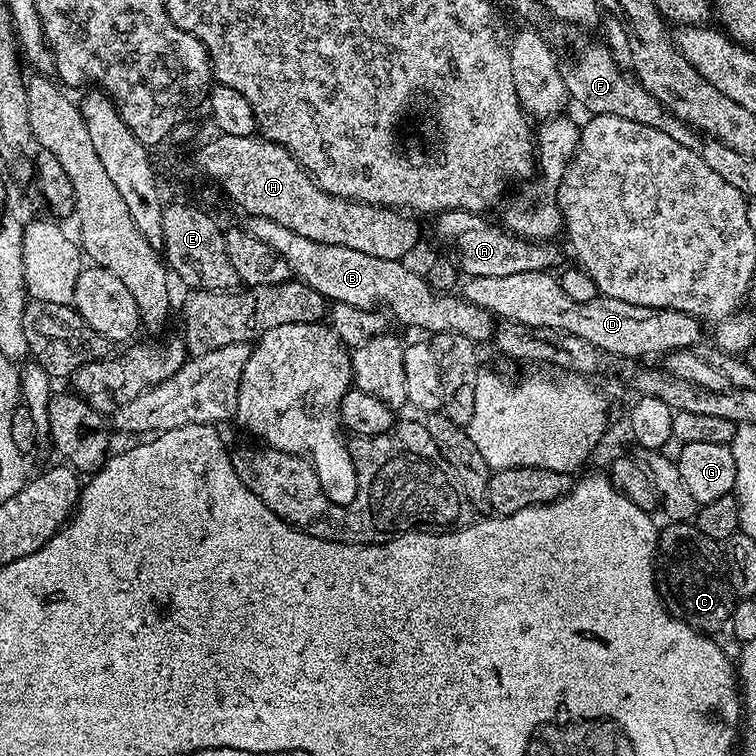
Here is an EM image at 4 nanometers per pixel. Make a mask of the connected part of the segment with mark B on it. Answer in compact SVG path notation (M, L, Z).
M261 216L251 217L246 227L254 234L254 238L266 242L266 246L286 258L286 262L292 267L293 277L322 294L325 301L355 308L387 310L390 316L392 311L393 318L406 327L421 328L427 334L453 332L477 342L493 339L498 327L497 317L482 306L474 306L474 302L464 299L463 295L448 296L452 294L437 290L423 275L419 276L414 269L407 268L404 260L374 258L346 246L314 242L310 238L302 238L302 234L294 234L294 230L286 230L286 226L278 226L278 222L270 218Z

